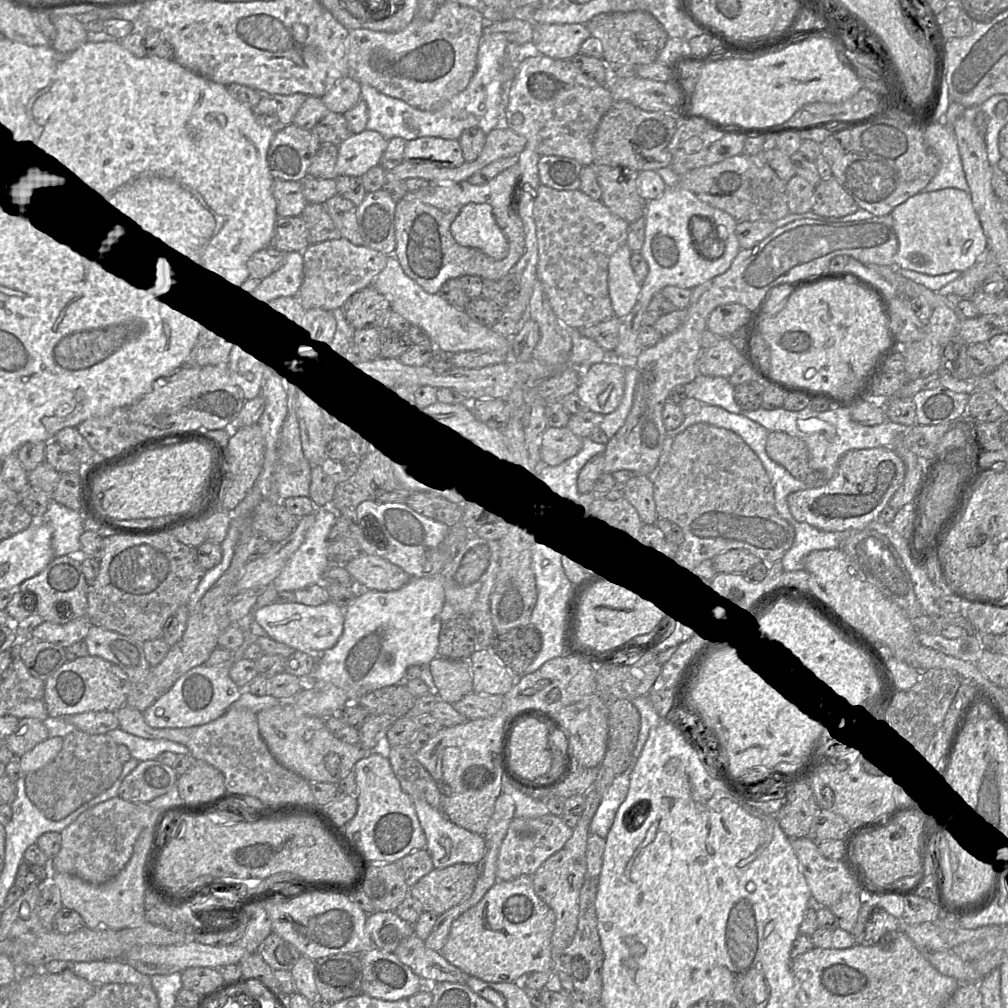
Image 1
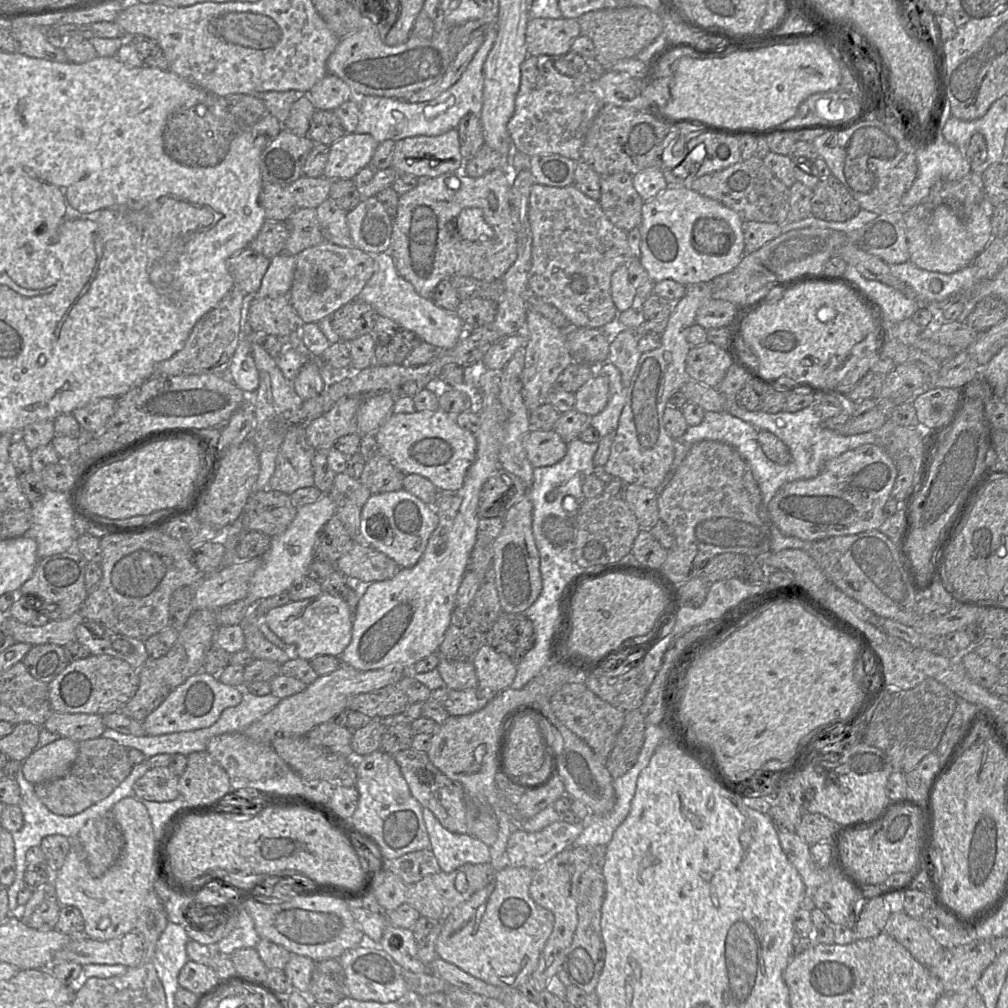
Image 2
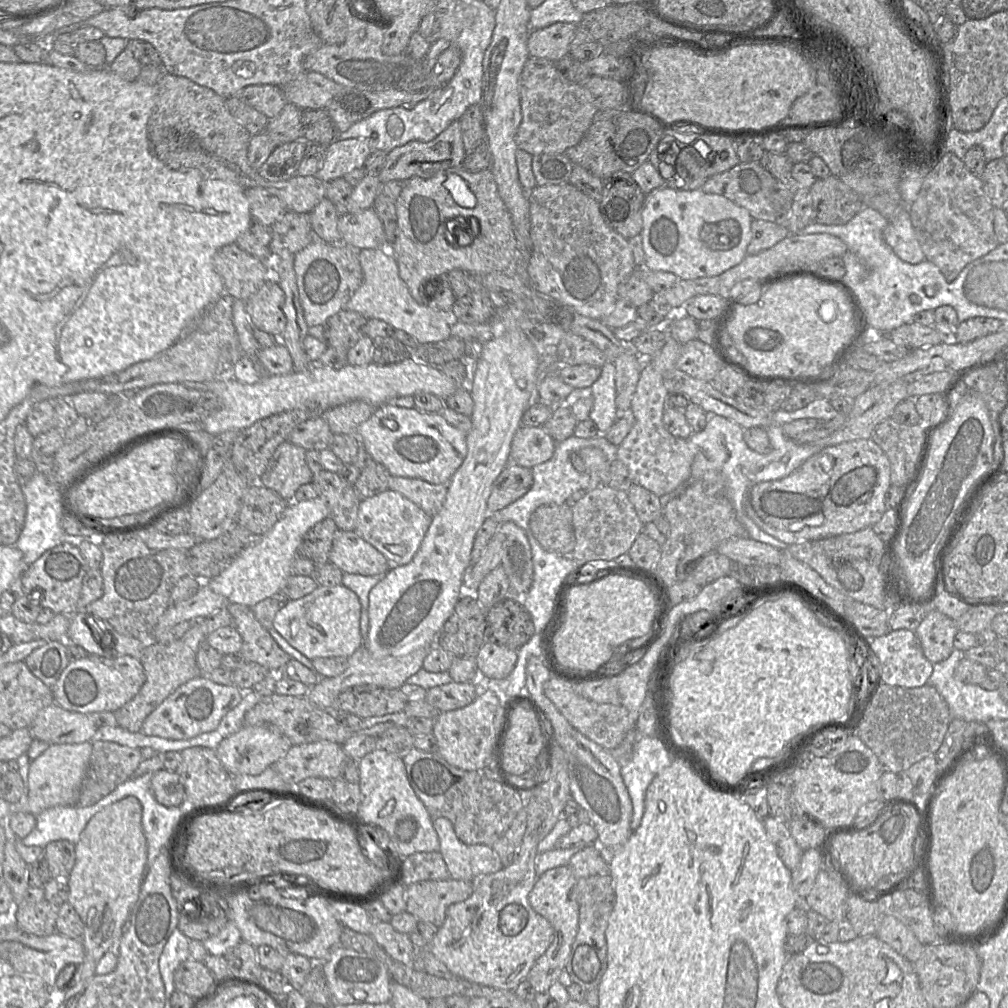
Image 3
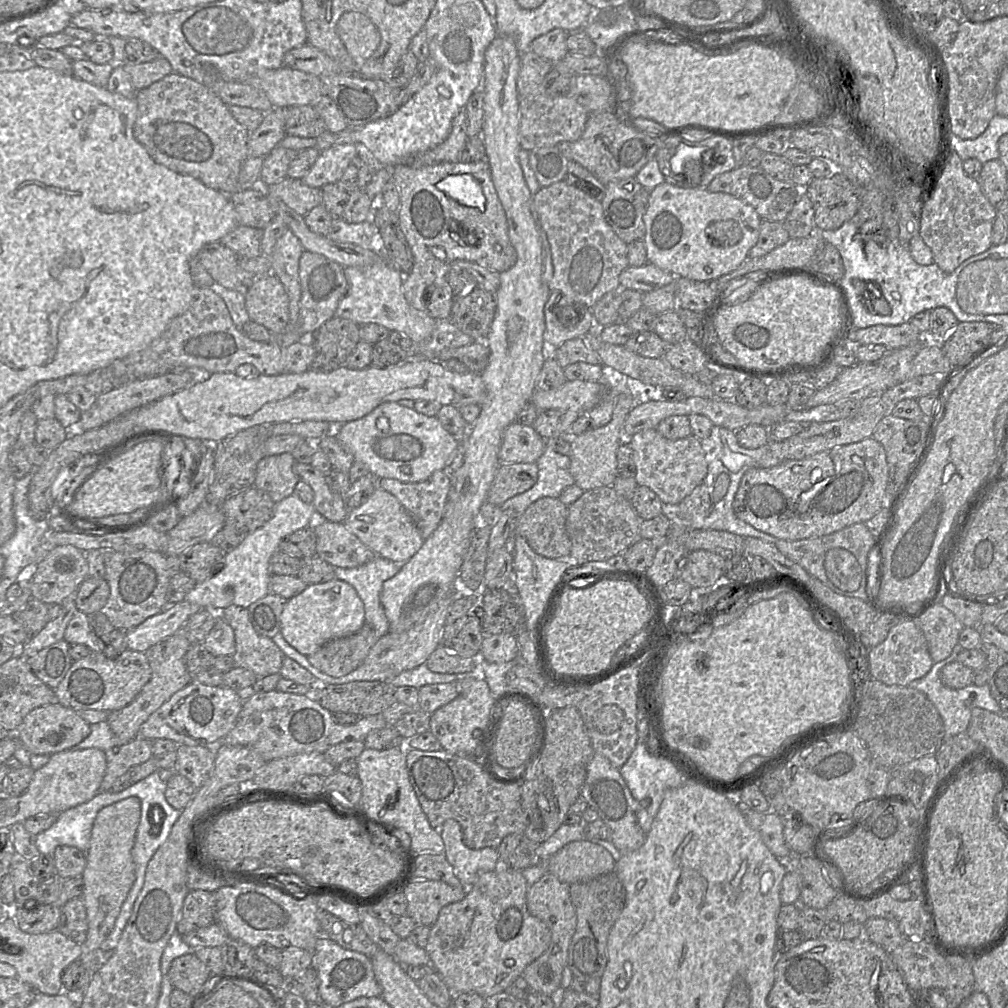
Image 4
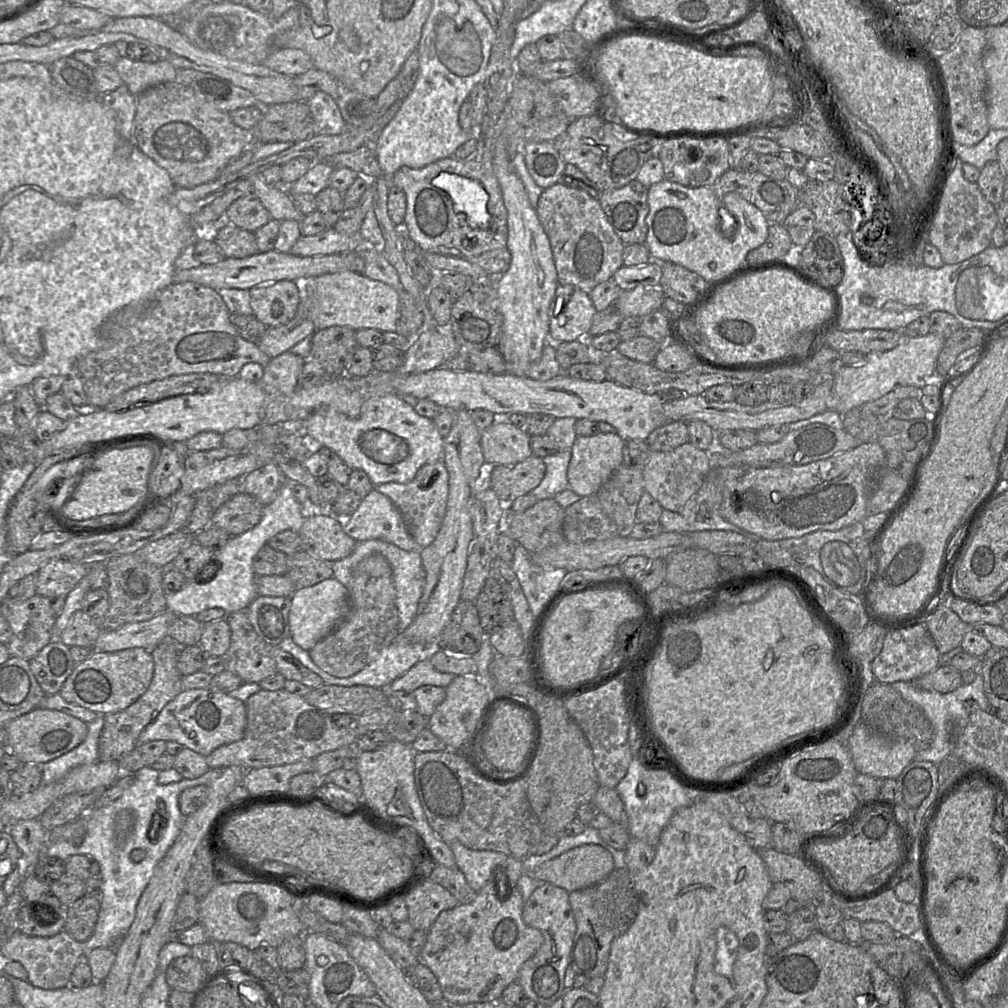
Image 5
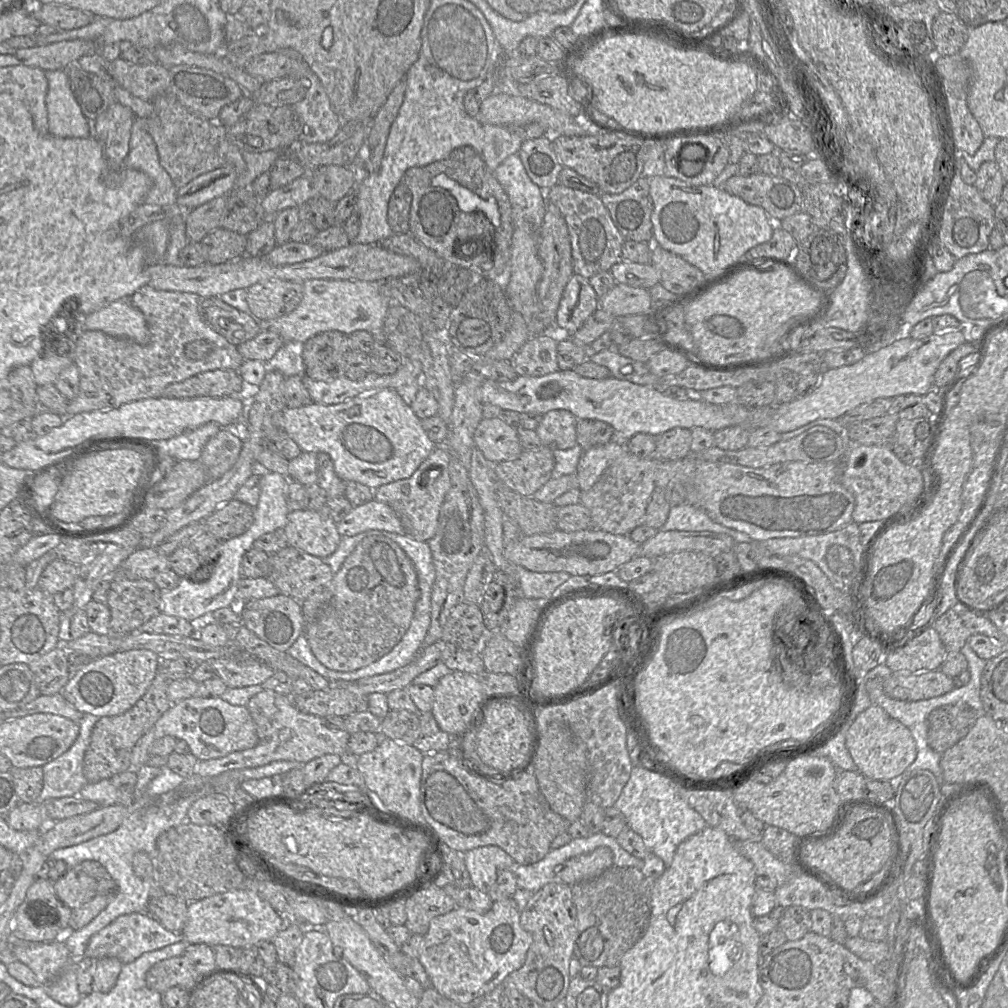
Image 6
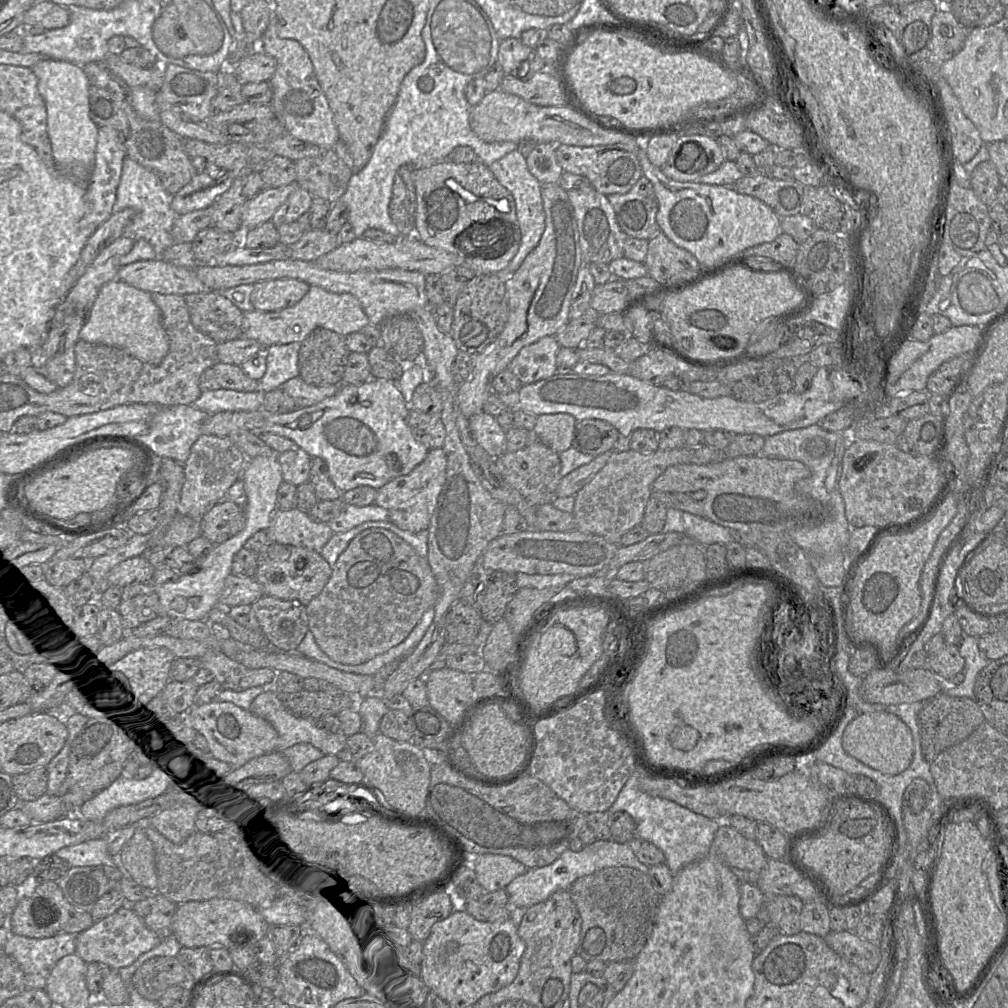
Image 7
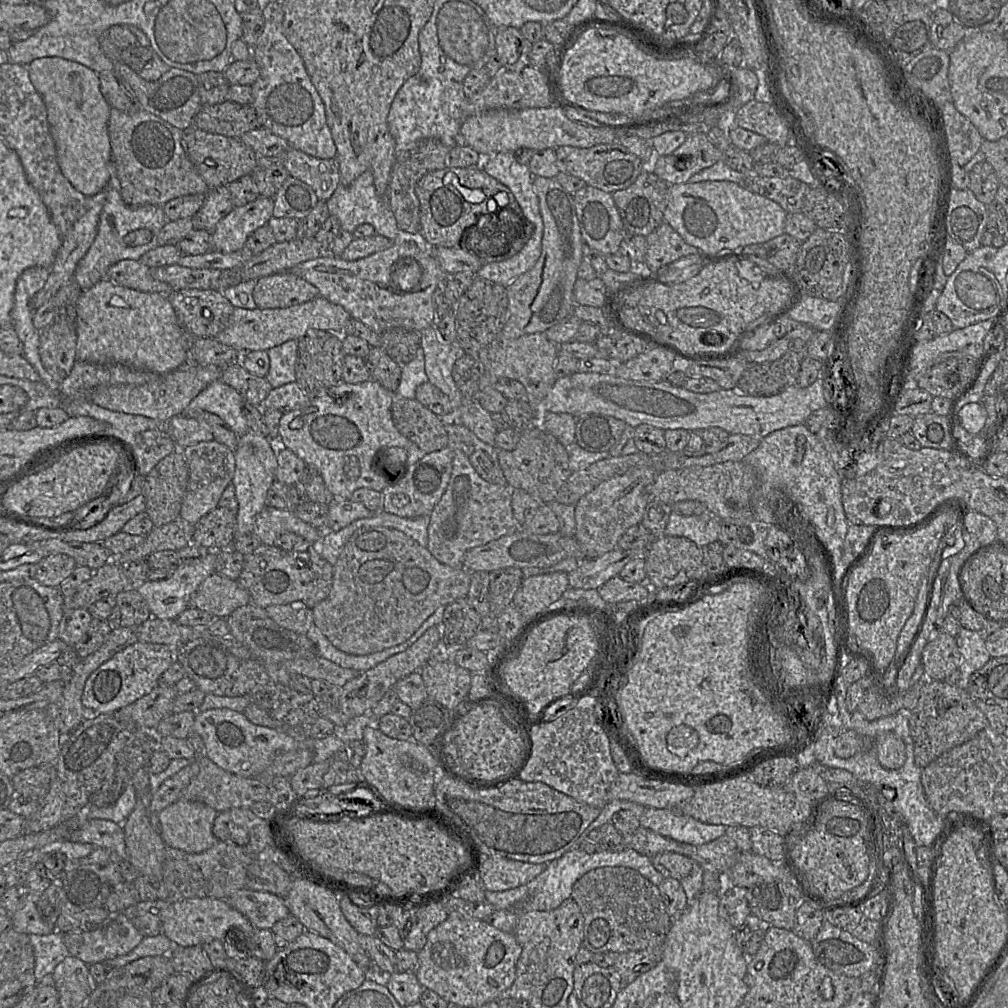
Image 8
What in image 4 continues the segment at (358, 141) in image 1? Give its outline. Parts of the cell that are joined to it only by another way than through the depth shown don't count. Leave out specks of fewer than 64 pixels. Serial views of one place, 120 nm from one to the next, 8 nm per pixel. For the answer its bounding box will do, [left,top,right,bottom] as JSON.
[301,144,360,189]

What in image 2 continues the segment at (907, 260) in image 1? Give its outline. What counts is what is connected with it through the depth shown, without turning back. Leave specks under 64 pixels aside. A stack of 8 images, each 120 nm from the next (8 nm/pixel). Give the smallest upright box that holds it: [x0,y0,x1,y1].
[904,204,992,274]

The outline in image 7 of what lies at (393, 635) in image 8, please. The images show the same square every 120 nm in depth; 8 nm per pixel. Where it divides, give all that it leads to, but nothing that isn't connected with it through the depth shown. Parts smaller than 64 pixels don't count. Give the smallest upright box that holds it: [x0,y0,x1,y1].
[306,528,438,665]

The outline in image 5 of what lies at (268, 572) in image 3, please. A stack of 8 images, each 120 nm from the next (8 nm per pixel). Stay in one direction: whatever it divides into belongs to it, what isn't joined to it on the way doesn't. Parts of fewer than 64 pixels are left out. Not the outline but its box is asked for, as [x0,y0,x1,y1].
[166,483,314,616]

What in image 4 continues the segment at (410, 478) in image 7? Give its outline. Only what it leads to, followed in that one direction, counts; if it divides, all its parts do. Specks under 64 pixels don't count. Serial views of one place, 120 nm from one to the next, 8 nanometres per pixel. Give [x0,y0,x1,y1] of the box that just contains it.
[378,470,451,539]

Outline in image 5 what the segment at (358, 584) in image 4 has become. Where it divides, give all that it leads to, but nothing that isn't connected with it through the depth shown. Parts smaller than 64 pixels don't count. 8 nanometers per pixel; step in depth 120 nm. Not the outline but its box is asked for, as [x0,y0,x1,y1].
[331,539,425,632]

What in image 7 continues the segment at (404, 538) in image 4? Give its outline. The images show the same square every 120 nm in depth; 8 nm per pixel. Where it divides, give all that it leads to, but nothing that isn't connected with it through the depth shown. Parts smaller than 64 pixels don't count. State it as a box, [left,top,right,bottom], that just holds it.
[327,503,389,533]

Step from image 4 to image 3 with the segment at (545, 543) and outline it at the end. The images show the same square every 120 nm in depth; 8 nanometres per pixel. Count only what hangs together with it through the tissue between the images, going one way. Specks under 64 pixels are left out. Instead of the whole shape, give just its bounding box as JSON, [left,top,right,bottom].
[529,502,576,556]

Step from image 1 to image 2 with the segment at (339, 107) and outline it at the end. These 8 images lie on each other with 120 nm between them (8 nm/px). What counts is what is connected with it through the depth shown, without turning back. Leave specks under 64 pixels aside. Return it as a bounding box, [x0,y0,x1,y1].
[301,74,354,111]

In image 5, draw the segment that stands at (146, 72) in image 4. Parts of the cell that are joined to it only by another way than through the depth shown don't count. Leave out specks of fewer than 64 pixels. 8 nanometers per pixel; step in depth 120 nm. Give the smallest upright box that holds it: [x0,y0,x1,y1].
[113,57,177,96]

